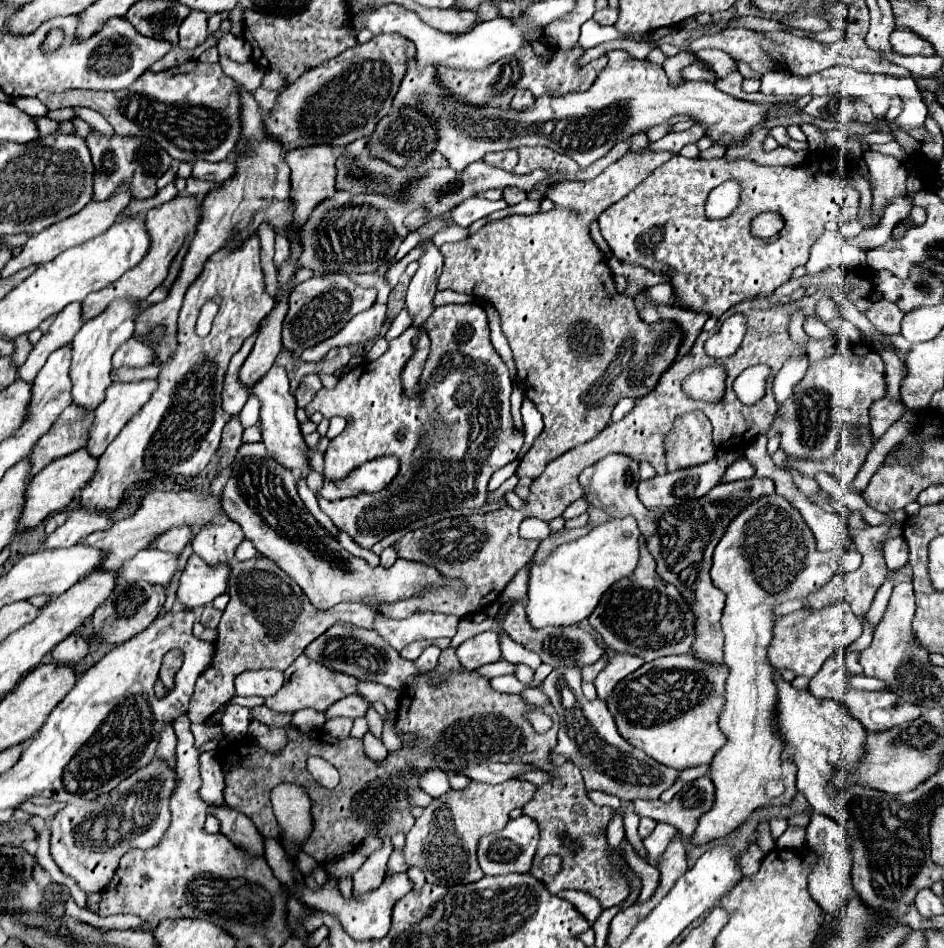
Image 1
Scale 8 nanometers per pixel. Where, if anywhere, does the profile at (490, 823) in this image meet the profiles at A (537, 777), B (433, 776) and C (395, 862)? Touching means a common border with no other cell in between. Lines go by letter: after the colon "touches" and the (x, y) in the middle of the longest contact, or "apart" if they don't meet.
A: touches (526, 781)
B: touches (443, 793)
C: touches (405, 859)

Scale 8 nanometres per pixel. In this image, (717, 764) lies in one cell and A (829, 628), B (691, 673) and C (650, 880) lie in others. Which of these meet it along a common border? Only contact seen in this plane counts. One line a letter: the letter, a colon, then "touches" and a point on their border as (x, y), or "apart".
A: touches (768, 646)
B: touches (720, 712)
C: apart

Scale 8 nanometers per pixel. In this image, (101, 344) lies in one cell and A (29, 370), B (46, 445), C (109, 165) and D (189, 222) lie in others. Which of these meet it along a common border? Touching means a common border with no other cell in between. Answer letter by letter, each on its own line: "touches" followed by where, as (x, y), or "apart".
A: touches (76, 333)
B: touches (81, 407)
C: apart
D: touches (110, 304)

